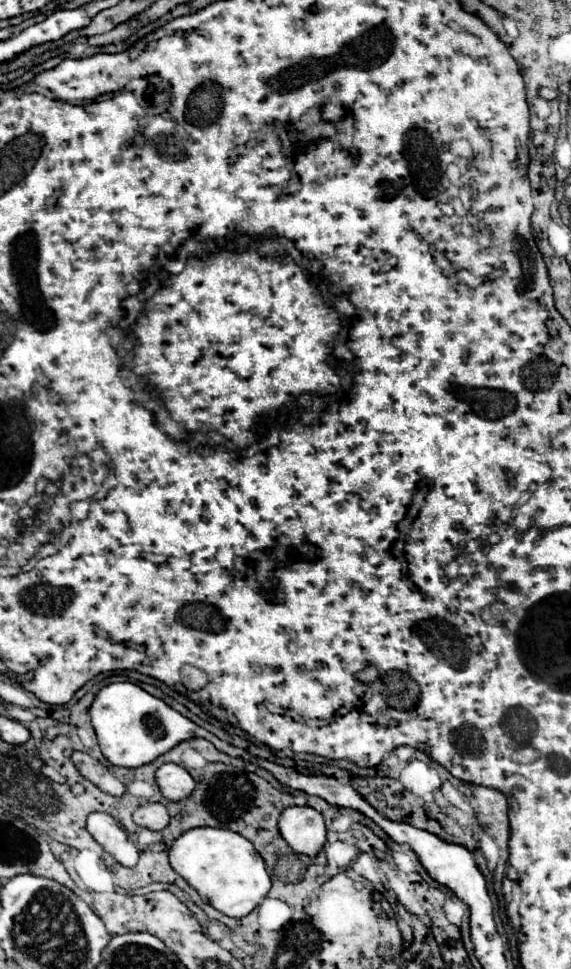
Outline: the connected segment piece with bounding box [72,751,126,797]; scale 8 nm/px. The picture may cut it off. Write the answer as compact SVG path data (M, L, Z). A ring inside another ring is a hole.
M74 751L72 753L72 763L76 765L76 769L82 773L82 777L86 777L90 783L94 783L100 791L108 793L108 795L124 795L126 787L108 771L108 767L104 767L98 759L90 757L88 753L82 751Z

